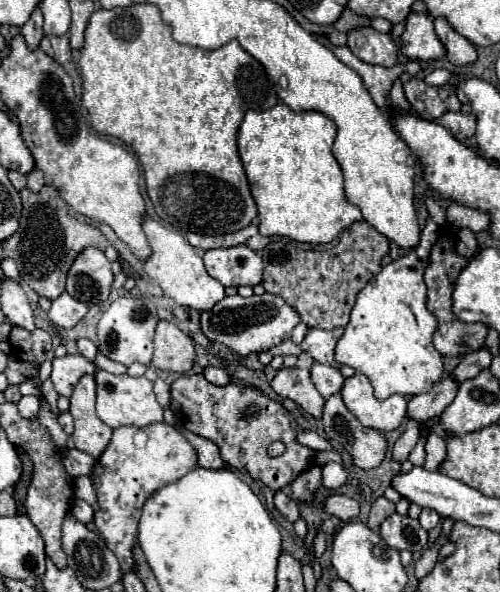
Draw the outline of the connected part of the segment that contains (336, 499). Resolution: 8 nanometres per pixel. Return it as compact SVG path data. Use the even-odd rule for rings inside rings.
M332 493L326 497L324 501L324 511L328 515L334 515L342 521L348 521L348 519L354 519L358 515L358 503L346 495L338 495L338 493Z

